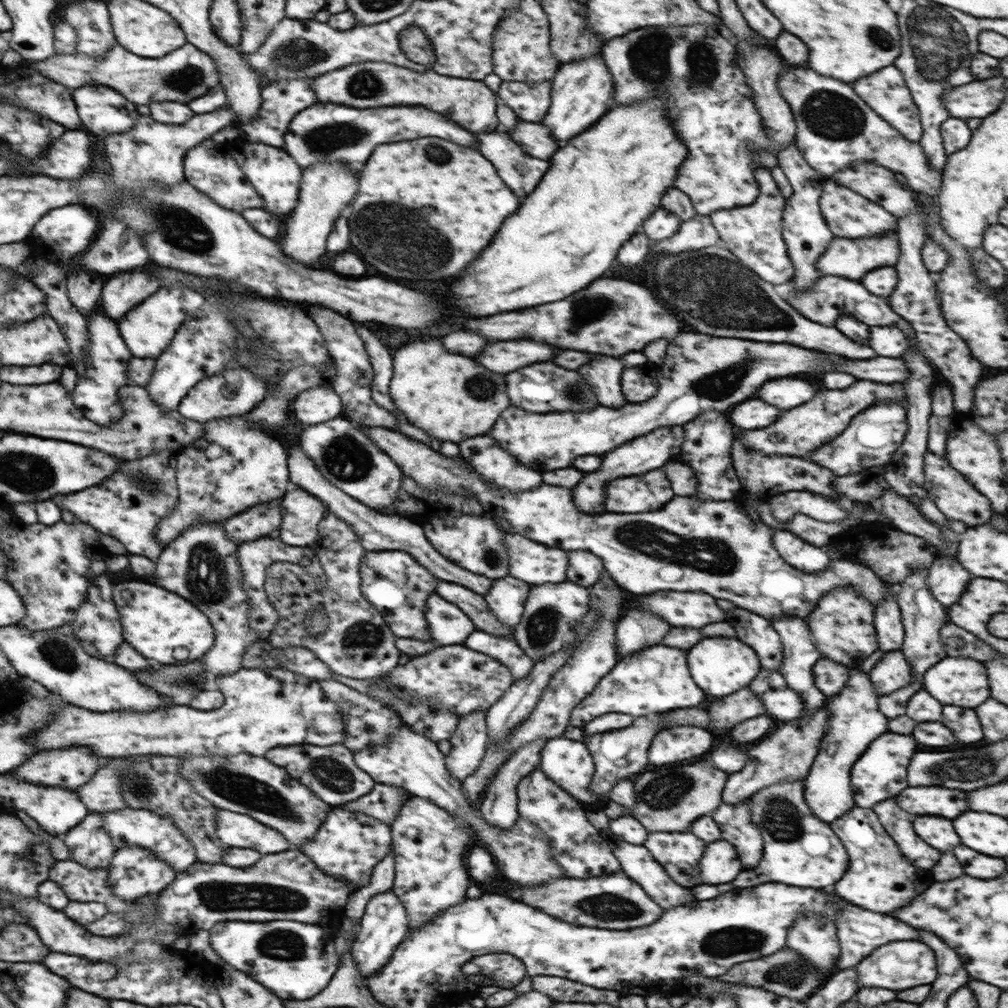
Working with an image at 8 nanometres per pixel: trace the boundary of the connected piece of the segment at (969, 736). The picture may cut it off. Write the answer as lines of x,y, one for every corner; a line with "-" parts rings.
944,706
942,720
948,728
954,730
954,736
958,742
972,744
982,740
982,726
974,710
970,708
958,708
958,706

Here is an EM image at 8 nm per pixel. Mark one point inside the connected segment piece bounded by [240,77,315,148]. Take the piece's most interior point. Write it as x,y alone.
282,99

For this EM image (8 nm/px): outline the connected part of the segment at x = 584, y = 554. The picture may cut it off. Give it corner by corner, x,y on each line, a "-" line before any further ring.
572,550
568,558
566,580
578,583
585,587
596,584
596,580
605,571
601,558
584,550

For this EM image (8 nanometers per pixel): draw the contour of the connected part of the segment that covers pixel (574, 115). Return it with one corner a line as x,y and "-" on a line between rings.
594,53
590,57
559,65
554,78
551,79
550,108
540,123
550,128
556,142
564,144
589,129
614,106
614,79
601,53

